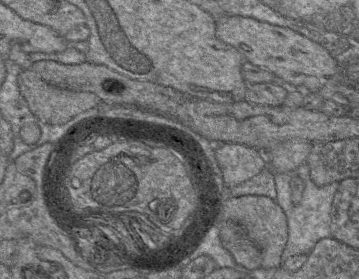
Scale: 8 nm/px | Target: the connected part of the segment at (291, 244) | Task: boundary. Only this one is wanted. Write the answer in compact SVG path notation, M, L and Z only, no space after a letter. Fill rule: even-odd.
M306 163L291 172L274 173L274 181L277 192L276 202L283 210L287 220L288 237L281 255L282 263L295 255L308 255L318 241L331 237L331 206L339 182L332 182L324 186L315 185L310 178L310 169ZM295 176L300 177L304 182L304 191L298 204L294 204L291 198L291 179Z

